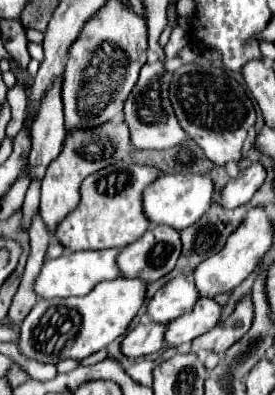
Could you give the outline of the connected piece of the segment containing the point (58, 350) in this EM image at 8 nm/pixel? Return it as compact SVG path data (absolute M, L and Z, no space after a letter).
M115 278L97 284L87 296L73 296L67 300L39 300L21 324L19 350L25 358L43 364L57 364L69 358L83 360L125 334L129 322L141 308L143 298L143 280Z

